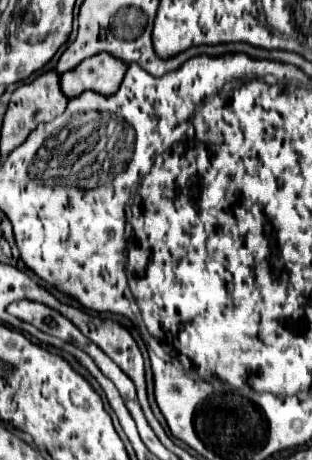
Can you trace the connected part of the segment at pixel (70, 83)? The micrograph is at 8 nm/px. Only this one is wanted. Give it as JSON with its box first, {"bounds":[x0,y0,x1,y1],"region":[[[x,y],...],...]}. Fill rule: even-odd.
{"bounds":[62,53,128,97],"region":[[[96,53],[62,75],[62,91],[68,97],[80,95],[86,89],[112,95],[112,91],[118,91],[126,71],[128,63],[122,59],[110,53]]]}

